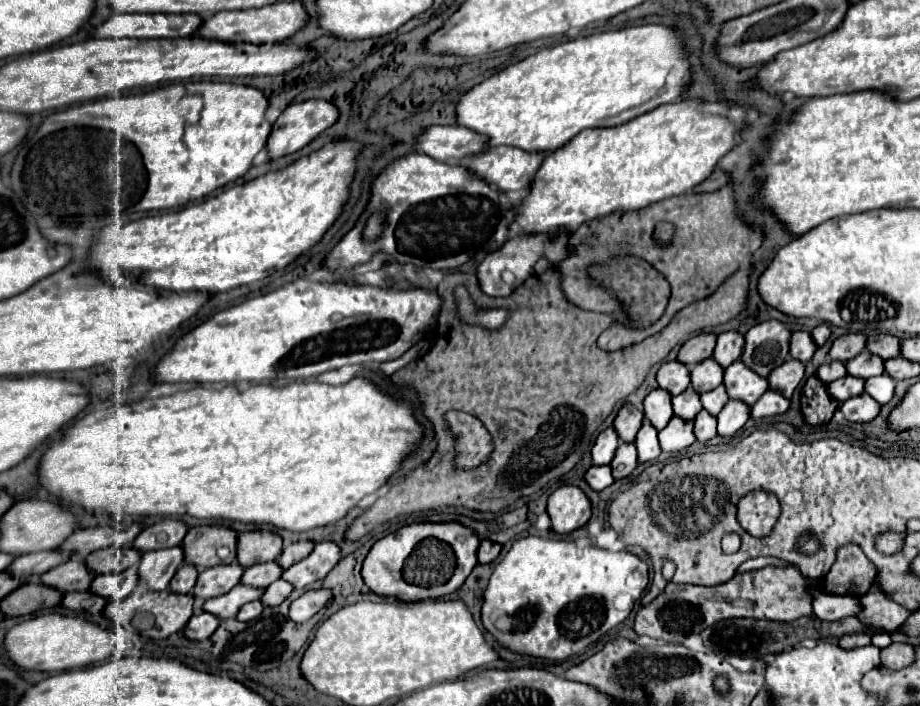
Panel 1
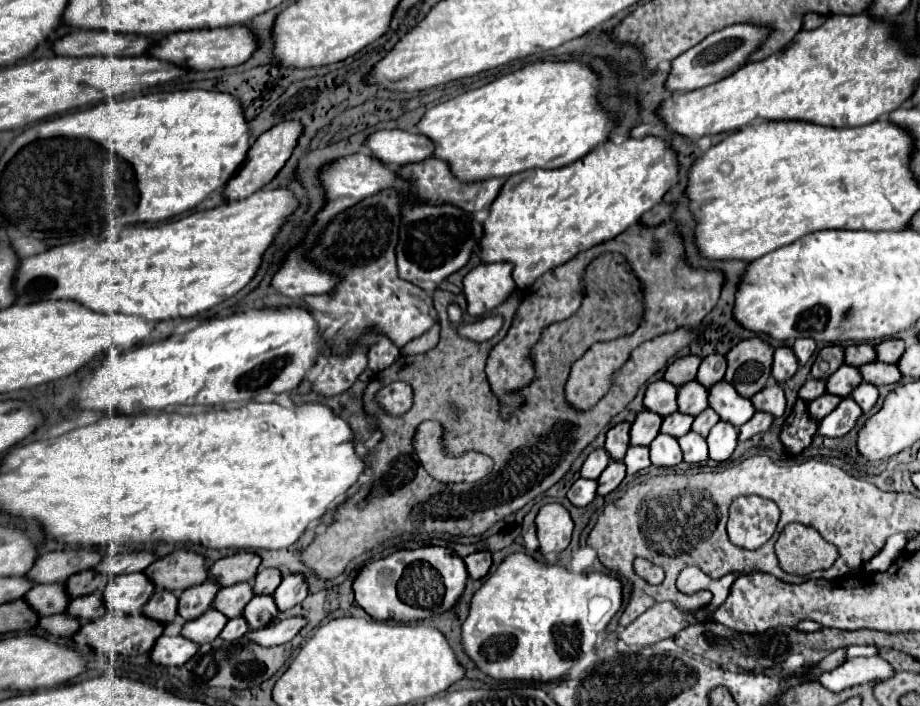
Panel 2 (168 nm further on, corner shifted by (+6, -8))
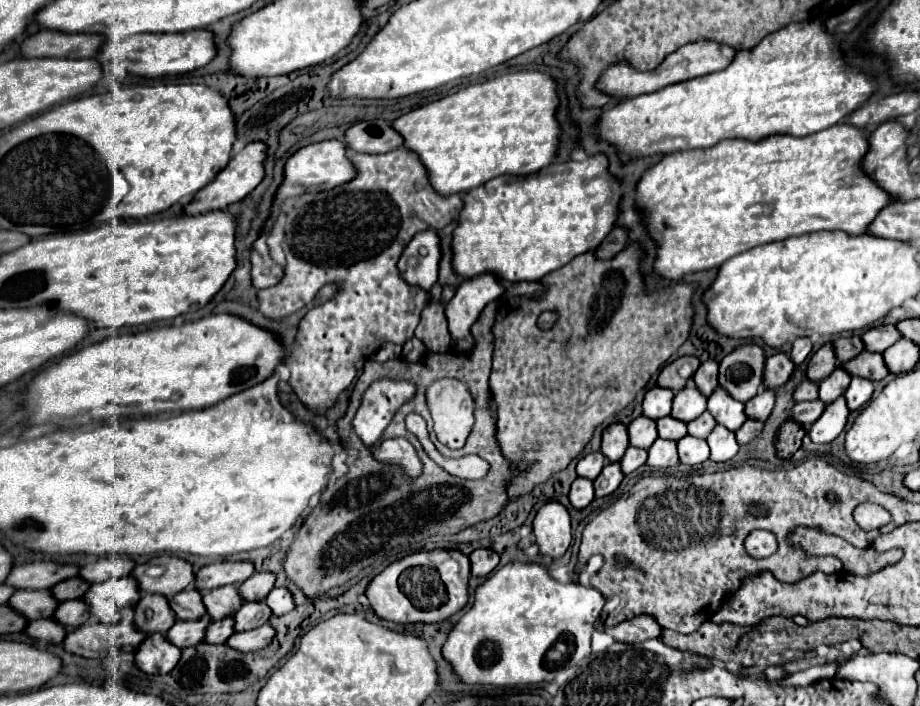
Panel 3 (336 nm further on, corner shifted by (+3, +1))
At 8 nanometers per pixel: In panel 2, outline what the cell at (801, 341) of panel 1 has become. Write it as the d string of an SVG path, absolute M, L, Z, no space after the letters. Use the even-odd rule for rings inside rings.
M781 346L775 350L775 360L773 360L773 370L771 370L771 376L775 382L785 384L797 372L797 368L799 368L799 362L791 346Z

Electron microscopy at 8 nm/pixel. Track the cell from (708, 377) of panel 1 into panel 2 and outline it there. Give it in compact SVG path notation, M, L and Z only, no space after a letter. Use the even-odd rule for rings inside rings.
M697 380L685 382L679 388L679 396L677 396L679 412L697 416L699 412L703 412L707 408L707 398L709 398L709 390L703 384L699 384Z

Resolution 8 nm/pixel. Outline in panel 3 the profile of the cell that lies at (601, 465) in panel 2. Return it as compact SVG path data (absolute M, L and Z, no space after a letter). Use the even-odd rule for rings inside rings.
M596 451L596 453L588 453L588 455L584 455L580 461L578 461L578 477L584 477L584 479L590 479L590 481L594 481L598 475L600 475L600 471L602 471L602 467L604 467L604 455L600 453L600 451Z

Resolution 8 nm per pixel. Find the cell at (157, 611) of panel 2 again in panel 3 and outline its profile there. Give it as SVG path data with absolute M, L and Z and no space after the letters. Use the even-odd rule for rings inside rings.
M144 595L134 607L134 627L146 635L166 633L174 621L176 617L168 611L168 599L162 595Z

